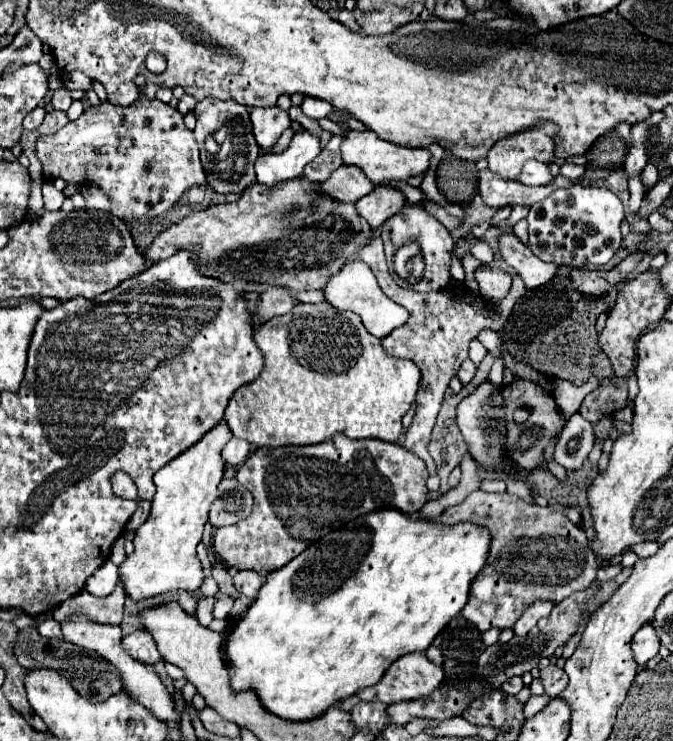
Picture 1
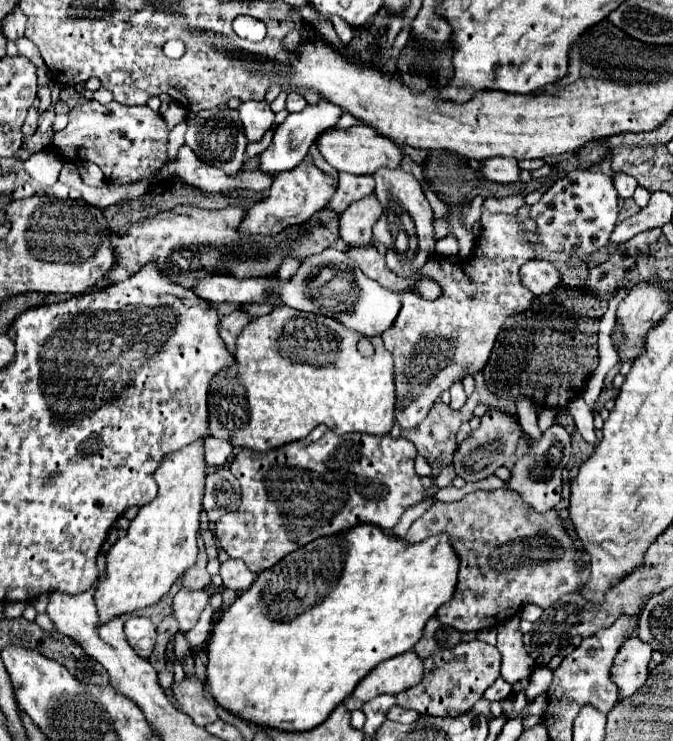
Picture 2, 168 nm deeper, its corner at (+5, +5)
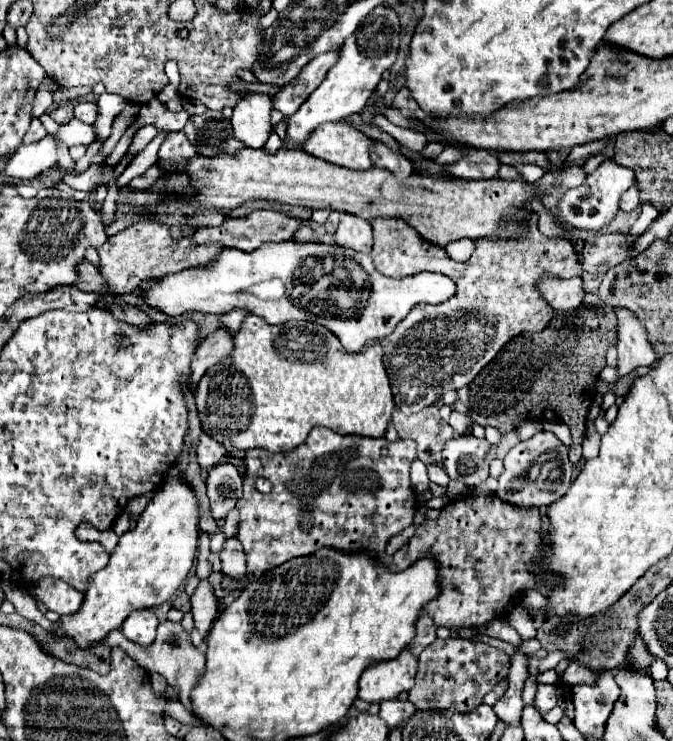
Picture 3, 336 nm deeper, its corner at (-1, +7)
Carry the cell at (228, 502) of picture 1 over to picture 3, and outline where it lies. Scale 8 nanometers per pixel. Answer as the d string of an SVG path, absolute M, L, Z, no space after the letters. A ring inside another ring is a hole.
M231 463L215 465L209 471L209 477L205 483L207 483L207 495L211 501L213 519L227 517L227 513L235 507L237 499L241 497L243 479L241 479L237 467Z

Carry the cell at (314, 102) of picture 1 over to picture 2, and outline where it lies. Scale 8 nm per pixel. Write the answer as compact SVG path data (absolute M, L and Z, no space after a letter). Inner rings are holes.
M289 93L289 95L287 95L287 107L285 107L285 109L287 109L289 113L301 111L305 105L307 105L307 101L305 101L299 93Z

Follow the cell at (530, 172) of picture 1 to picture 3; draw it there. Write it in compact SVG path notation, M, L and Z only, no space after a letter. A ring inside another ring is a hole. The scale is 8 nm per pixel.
M469 149L465 157L453 165L447 167L451 175L457 175L461 179L477 181L477 179L493 179L499 175L501 161L493 151L487 149Z

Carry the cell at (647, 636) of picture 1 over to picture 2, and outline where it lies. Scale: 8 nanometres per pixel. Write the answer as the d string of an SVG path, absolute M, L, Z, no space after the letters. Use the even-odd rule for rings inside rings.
M631 637L621 645L611 667L611 679L619 689L619 701L629 699L635 691L643 687L649 677L651 653L651 645L643 643L637 637Z

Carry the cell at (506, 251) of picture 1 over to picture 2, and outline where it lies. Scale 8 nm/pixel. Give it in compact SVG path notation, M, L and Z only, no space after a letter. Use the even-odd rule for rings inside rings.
M535 259L521 267L521 283L533 295L545 295L561 283L561 273L553 263Z

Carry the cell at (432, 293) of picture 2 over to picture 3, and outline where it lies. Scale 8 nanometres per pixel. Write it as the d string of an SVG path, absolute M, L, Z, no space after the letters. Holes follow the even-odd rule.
M293 241L285 243L263 243L255 251L223 249L223 253L209 265L187 269L177 275L167 275L155 287L143 293L145 303L167 313L169 317L179 317L191 311L201 313L227 313L231 309L245 309L253 315L261 315L267 323L279 325L285 321L313 321L333 331L347 351L359 351L359 347L369 339L387 337L395 331L397 323L407 317L407 313L419 303L443 303L455 295L455 283L441 273L421 272L405 279L389 279L379 275L373 267L369 255L357 251L347 251L335 243L305 243L297 245Z

